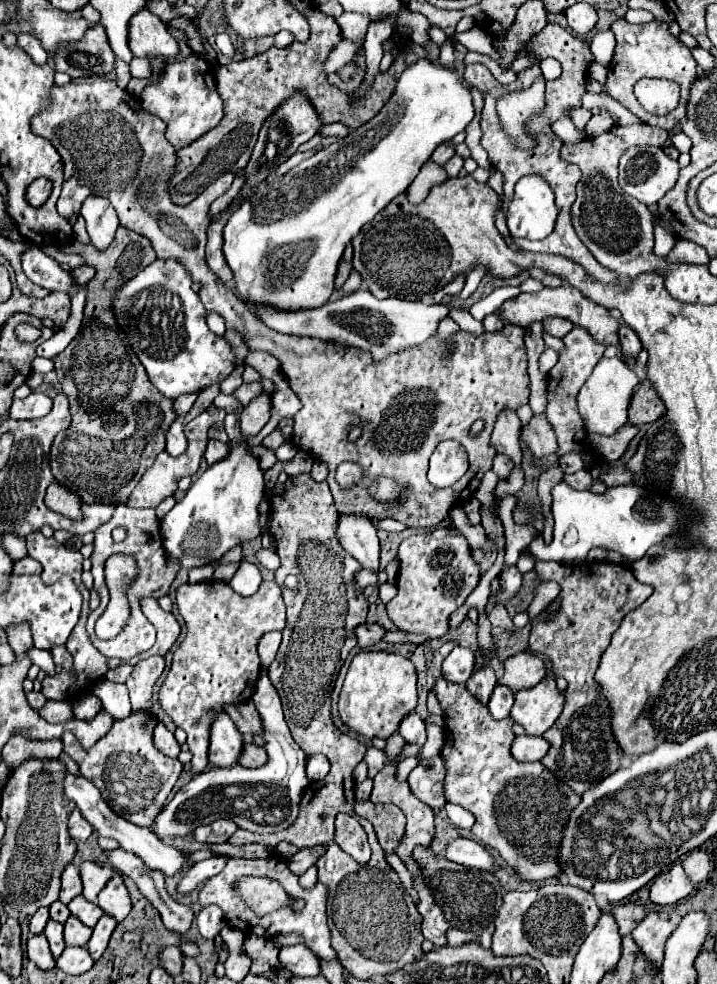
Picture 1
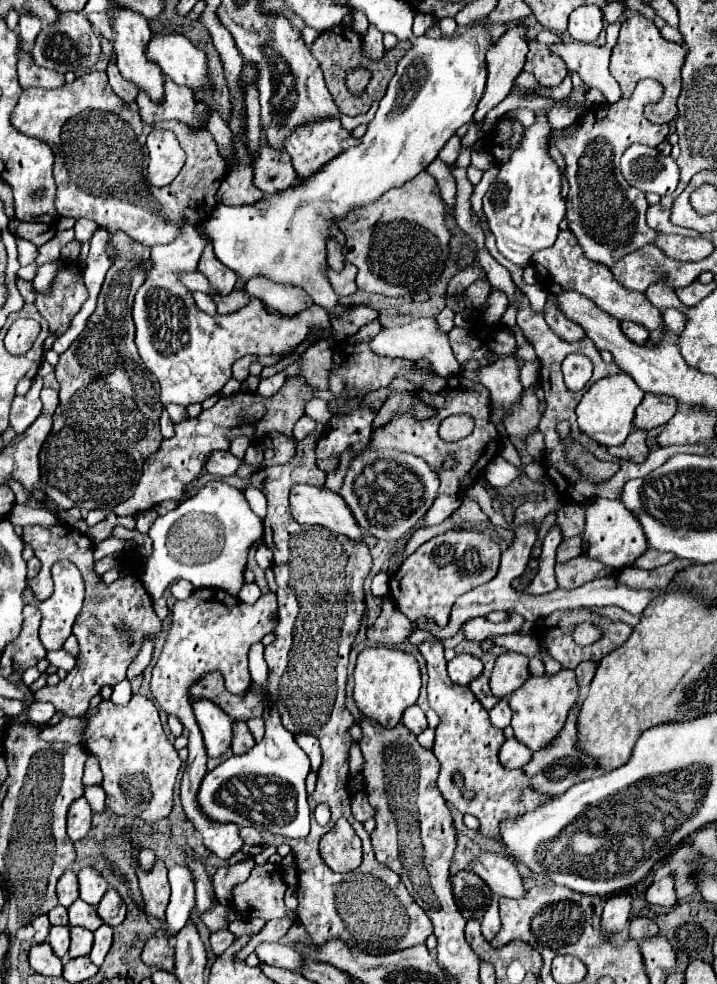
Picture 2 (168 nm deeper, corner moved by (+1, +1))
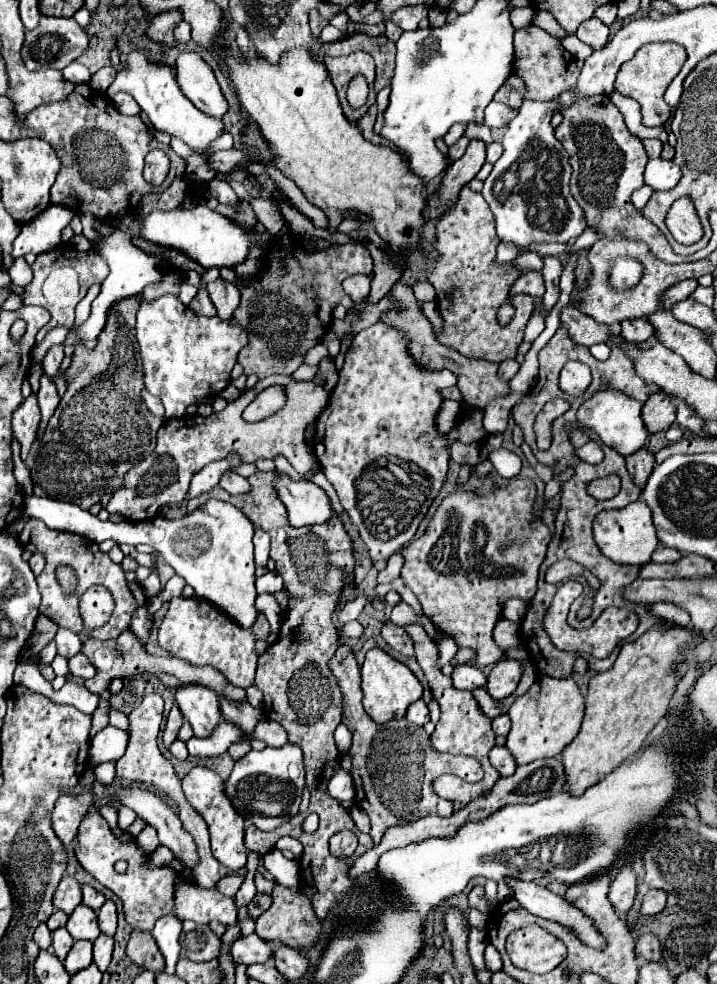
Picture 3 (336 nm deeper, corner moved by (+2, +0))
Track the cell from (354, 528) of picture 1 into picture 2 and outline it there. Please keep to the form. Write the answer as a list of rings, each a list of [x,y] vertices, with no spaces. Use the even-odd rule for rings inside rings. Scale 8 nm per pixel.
[[[295,485],[291,489],[291,515],[301,525],[321,525],[349,539],[361,541],[363,531],[357,527],[345,501],[331,489],[315,485]]]

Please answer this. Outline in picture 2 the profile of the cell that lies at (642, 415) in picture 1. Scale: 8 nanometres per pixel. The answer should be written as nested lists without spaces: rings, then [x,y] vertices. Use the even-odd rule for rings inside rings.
[[[647,393],[637,407],[635,427],[649,431],[653,427],[665,425],[677,413],[677,399],[667,395],[651,395]]]

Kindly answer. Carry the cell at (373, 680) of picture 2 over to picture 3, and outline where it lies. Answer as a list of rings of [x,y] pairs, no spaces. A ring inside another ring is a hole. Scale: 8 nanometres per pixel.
[[[372,648],[366,652],[366,660],[362,664],[362,692],[364,692],[364,710],[378,722],[386,724],[390,720],[400,720],[406,714],[406,708],[422,698],[422,684],[410,672],[408,666],[394,660],[380,648]]]

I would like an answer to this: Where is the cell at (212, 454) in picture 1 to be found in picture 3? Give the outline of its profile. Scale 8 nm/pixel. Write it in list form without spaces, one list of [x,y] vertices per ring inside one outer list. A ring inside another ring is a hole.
[[[226,470],[220,478],[220,486],[228,492],[228,494],[246,494],[250,490],[250,484],[244,476],[232,472],[232,470]]]

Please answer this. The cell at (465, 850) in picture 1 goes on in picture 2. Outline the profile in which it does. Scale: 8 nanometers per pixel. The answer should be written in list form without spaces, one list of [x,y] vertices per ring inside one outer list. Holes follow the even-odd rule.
[[[481,853],[473,867],[471,867],[489,887],[493,893],[501,895],[501,897],[525,897],[525,887],[523,887],[523,879],[517,871],[517,867],[513,865],[511,859],[503,857],[503,855],[495,855],[495,853]]]

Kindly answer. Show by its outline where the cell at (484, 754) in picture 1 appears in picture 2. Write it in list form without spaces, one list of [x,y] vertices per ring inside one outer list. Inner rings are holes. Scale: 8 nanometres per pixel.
[[[423,641],[417,645],[421,655],[427,661],[427,671],[429,671],[429,683],[427,683],[427,695],[429,695],[429,705],[431,709],[441,717],[441,723],[437,725],[437,735],[433,743],[433,753],[441,761],[441,771],[437,779],[437,789],[445,797],[447,803],[455,805],[461,813],[475,815],[481,823],[479,831],[485,837],[497,839],[499,823],[503,819],[519,817],[549,797],[539,795],[531,789],[529,777],[525,777],[523,771],[509,771],[505,769],[499,759],[499,747],[503,745],[505,737],[503,731],[493,727],[489,723],[489,713],[487,709],[477,701],[477,697],[471,693],[469,687],[457,685],[449,679],[447,675],[447,661],[443,657],[443,643],[441,641]],[[453,773],[461,773],[465,781],[465,789],[473,789],[477,797],[473,801],[465,801],[461,797],[461,791],[453,783]]]

